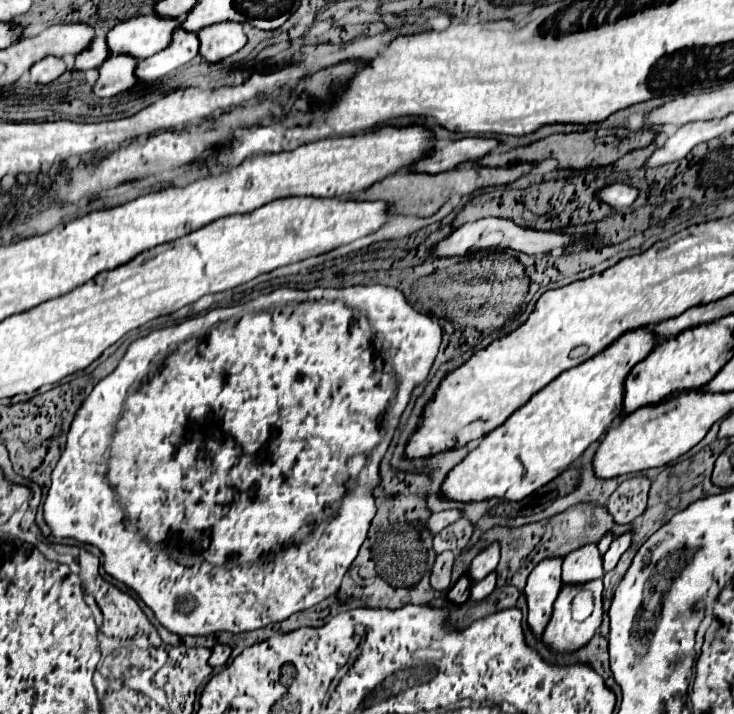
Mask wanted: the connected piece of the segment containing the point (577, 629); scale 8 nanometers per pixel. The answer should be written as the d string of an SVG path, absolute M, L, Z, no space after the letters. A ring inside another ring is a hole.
M601 579L589 581L587 585L563 585L553 605L553 617L543 633L543 639L555 651L575 651L581 645L587 645L595 635L597 627L601 625L601 615L603 615L601 593L603 593ZM579 589L593 589L595 593L595 611L581 623L573 621L571 617L571 601Z

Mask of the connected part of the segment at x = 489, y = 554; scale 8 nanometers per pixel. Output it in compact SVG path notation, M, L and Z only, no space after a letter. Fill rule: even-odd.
M495 541L495 543L491 543L489 547L485 547L485 549L473 559L471 569L469 569L469 577L471 577L473 581L479 581L479 579L483 579L485 575L489 575L491 571L495 571L497 563L499 563L499 543Z

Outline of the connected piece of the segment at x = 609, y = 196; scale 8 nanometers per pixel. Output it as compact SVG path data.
M613 183L613 185L599 191L599 199L617 207L617 209L631 207L633 201L637 199L637 195L639 195L639 191L631 185L625 185L625 183Z

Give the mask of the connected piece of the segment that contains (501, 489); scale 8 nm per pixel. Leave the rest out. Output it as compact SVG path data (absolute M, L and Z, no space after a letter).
M635 329L635 333L623 333L611 349L603 349L599 357L591 357L591 361L585 361L583 365L577 365L575 369L569 369L567 373L561 373L547 389L541 389L523 405L523 409L517 409L495 433L489 433L455 469L447 475L441 491L445 497L453 501L483 501L491 497L509 499L509 501L521 501L557 475L561 475L591 443L595 443L611 425L611 421L621 413L623 407L623 381L627 379L627 373L643 361L655 349L659 341L651 337L651 329Z

